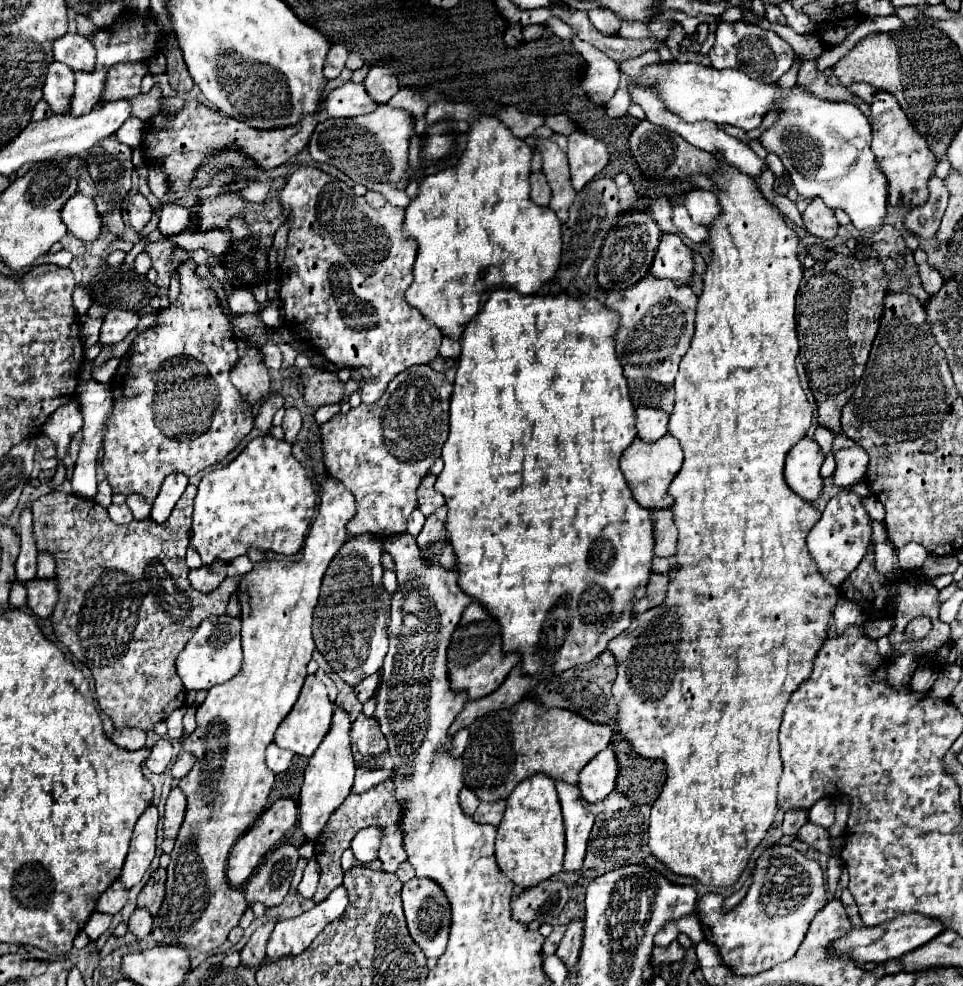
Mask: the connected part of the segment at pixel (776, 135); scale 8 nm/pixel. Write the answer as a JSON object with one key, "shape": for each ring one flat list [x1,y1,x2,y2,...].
{"shape":[[681,62,657,64,657,66,645,68,645,72,637,76,637,80,641,84,649,84,657,88,667,108,673,110,685,122,711,120,719,126,731,124,749,132,761,126,761,120,767,112,779,110,781,112,779,120,771,128,761,132,759,140,769,154,777,154,781,158,781,162,789,172,791,184,797,188,799,196,821,198,829,208,845,210,857,230,875,228,887,216,887,178,883,176,871,152,871,124,855,104,821,100,811,92,801,90,799,86,783,90,777,84,765,84,765,82,753,80,745,72,715,70,715,68,705,68,701,64,681,64]]}

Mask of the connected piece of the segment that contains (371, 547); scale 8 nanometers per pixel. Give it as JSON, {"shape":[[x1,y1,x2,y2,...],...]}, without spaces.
{"shape":[[363,534,363,536,351,536,341,550,331,560,321,586,319,604,313,614,313,640,321,656,327,660,327,664,333,668,337,676,341,676,349,686,357,686,367,676,381,670,385,654,387,654,387,624,389,624,389,606,391,596,383,588,383,582,377,584,375,576,381,566,381,552,383,544,377,536]]}

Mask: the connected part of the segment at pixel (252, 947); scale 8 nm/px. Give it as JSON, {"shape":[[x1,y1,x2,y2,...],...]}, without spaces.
{"shape":[[269,920,261,928,257,928,257,932,249,938,245,948,241,950,241,964,239,966,255,968,255,966,259,966,263,962,263,958,265,958,265,944,267,944,267,938,269,938,273,926,275,926,275,922]]}

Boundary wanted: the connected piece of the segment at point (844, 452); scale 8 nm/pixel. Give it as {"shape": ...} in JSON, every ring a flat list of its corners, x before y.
{"shape":[[835,434,831,450,833,450,835,462,837,462,833,482,839,488,849,488,853,484,865,482,869,456,863,448,859,448,859,444,855,444,853,440,849,440,843,434]]}

